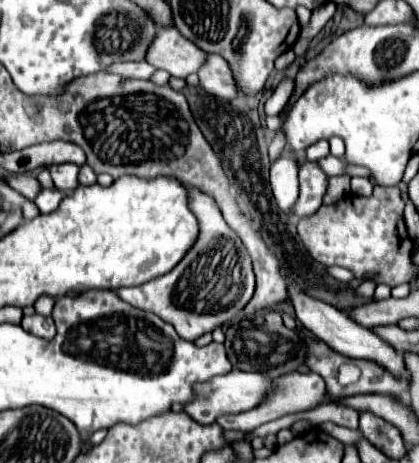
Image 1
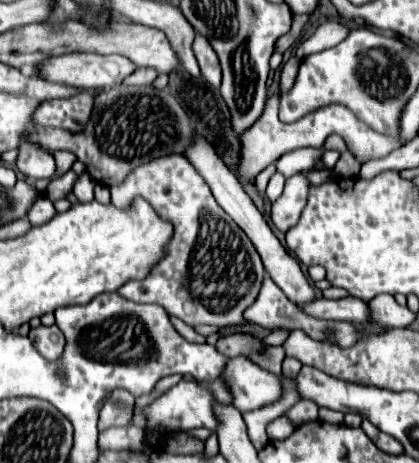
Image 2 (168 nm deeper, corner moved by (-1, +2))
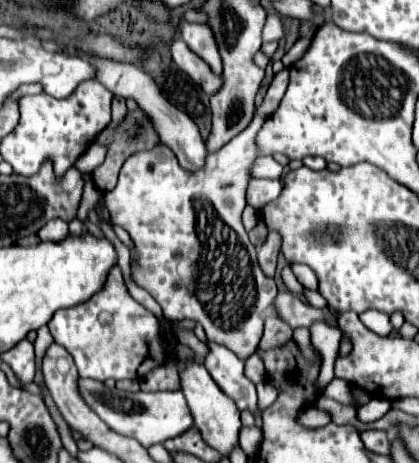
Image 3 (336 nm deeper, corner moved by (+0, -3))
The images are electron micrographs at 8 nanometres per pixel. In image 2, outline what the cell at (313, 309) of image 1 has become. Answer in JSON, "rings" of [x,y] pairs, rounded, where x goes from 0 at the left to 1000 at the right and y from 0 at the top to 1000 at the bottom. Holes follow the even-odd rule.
{"rings":[[[468,298],[468,311],[458,311],[458,320],[449,320],[449,346],[458,350],[458,359],[468,359],[468,367],[477,371],[477,380],[496,393],[516,436],[525,441],[525,449],[587,501],[587,510],[601,518],[601,527],[611,531],[635,587],[644,592],[644,600],[659,609],[659,618],[706,657],[740,657],[754,648],[754,626],[749,618],[735,609],[735,600],[721,592],[716,570],[706,557],[697,557],[683,536],[663,523],[663,514],[654,510],[654,501],[644,497],[644,488],[635,484],[630,467],[621,462],[621,454],[611,449],[611,441],[601,436],[601,428],[582,415],[578,397],[568,393],[568,384],[544,367],[544,359],[525,346],[525,337],[511,328],[511,320],[487,302],[487,298]]]}

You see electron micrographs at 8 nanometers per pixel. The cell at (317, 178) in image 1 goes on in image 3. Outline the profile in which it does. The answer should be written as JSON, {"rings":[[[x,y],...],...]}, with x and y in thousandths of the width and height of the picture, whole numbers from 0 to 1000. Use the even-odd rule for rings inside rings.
{"rings":[[[642,503],[632,529],[618,538],[613,559],[618,559],[618,577],[628,581],[628,590],[637,598],[656,594],[656,572],[661,572],[661,551],[666,551],[666,508],[661,503]]]}

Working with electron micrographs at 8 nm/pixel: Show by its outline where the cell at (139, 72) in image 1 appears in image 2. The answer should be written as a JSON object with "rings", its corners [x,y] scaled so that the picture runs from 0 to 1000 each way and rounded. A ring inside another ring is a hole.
{"rings":[[[172,112],[162,121],[134,121],[100,134],[105,173],[134,173],[143,181],[172,181],[181,190],[267,190],[291,181],[325,143],[282,117],[239,121],[205,112]]]}

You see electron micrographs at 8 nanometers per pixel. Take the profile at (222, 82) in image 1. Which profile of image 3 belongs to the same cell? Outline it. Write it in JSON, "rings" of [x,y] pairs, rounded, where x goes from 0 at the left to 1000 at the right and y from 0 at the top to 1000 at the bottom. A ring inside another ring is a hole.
{"rings":[[[437,37],[427,45],[427,54],[432,54],[432,80],[446,93],[446,102],[461,114],[470,114],[475,123],[484,123],[484,132],[494,132],[513,158],[527,158],[527,149],[532,149],[527,119],[523,119],[504,58],[475,54],[475,50],[451,50]]]}

